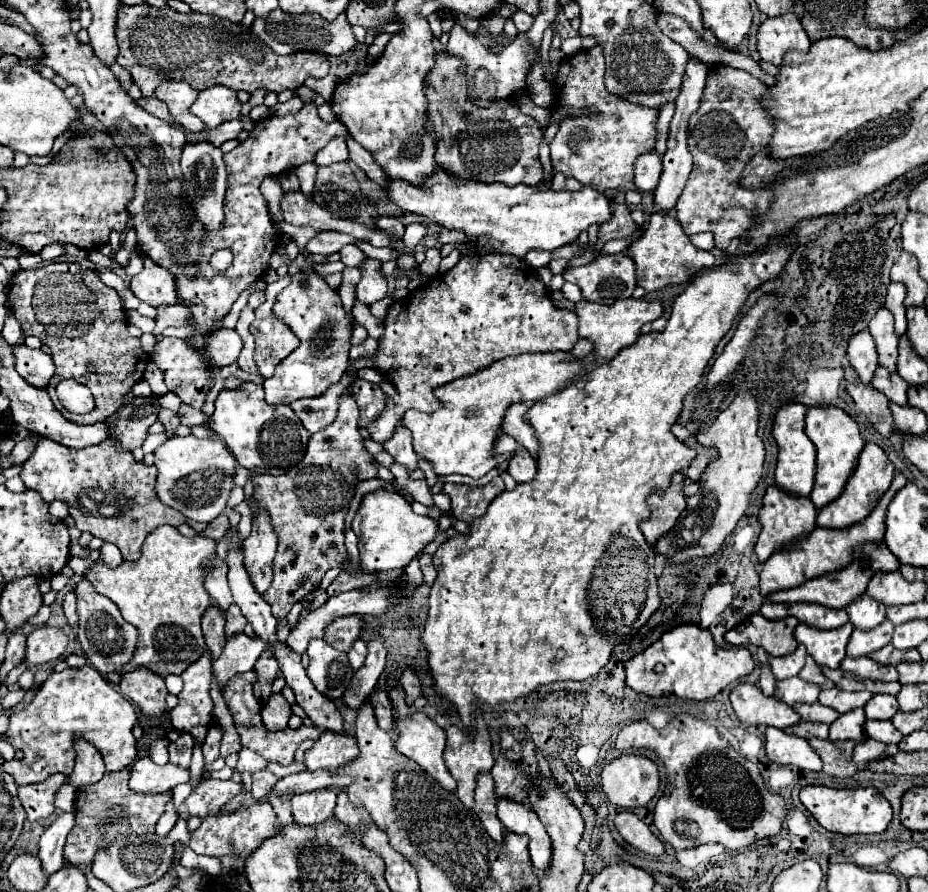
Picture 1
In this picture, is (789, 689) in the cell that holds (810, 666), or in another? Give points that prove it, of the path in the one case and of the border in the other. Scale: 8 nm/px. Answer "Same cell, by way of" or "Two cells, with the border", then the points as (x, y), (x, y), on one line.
Two cells, with the border (799, 676), (801, 679), (804, 679), (809, 683), (819, 685), (819, 687), (821, 688)

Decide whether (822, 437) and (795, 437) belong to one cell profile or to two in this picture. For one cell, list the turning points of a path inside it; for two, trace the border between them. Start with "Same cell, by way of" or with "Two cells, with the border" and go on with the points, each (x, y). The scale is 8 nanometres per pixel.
Two cells, with the border (808, 409), (805, 417), (805, 433), (816, 449), (815, 484), (808, 499)

